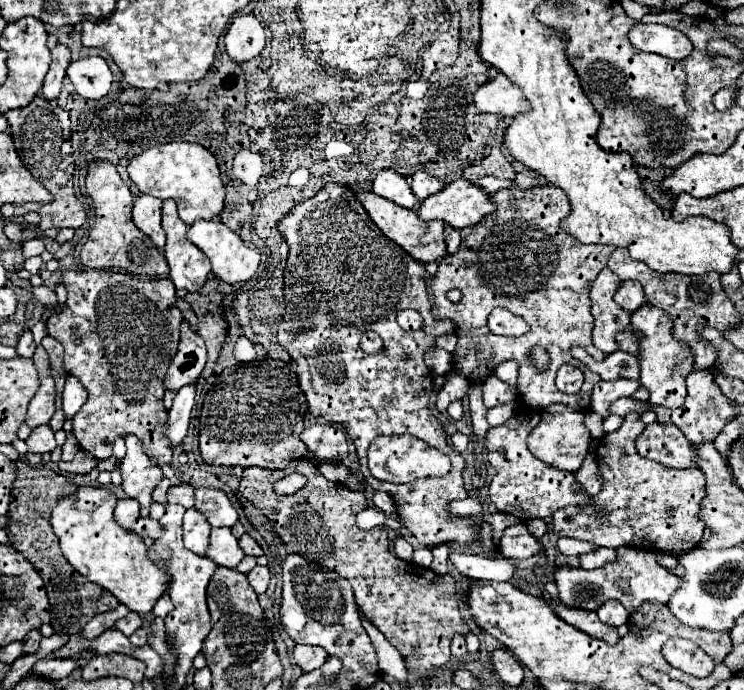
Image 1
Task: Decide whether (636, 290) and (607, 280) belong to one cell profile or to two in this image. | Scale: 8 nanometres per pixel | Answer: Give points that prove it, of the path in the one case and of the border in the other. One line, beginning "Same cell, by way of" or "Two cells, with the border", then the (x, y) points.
Two cells, with the border (621, 281), (614, 295), (614, 301), (623, 310), (631, 314)

